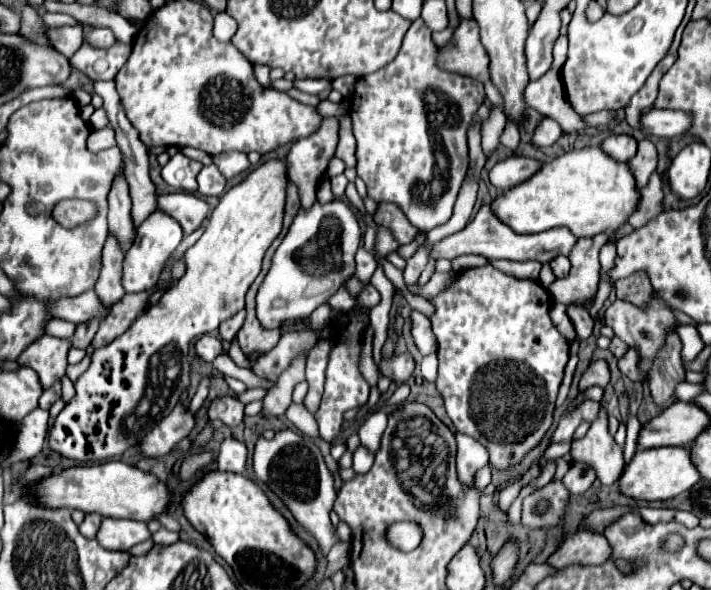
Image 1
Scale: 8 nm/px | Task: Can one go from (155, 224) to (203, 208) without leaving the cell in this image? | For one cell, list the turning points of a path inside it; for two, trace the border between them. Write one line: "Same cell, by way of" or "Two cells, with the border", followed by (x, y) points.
Two cells, with the border (158, 207), (179, 222), (184, 235)

